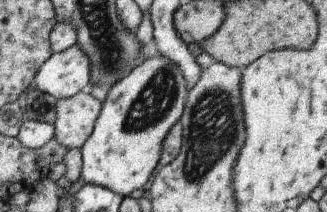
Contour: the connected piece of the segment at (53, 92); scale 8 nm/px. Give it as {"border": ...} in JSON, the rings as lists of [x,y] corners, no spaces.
{"border":[[[74,43],[66,50],[54,53],[38,67],[33,76],[32,85],[40,90],[41,93],[49,94],[55,99],[68,98],[78,91],[86,90],[89,85],[90,63],[86,53]]]}

